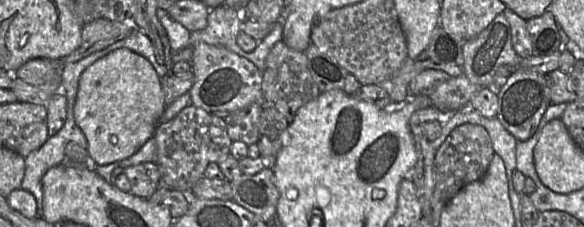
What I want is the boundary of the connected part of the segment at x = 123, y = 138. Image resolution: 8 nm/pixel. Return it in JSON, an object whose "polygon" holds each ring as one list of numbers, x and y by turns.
{"polygon":[[127,48,106,54,80,76,74,117,88,142,88,155,98,165,126,159,155,134,165,111,161,78,148,59]]}

